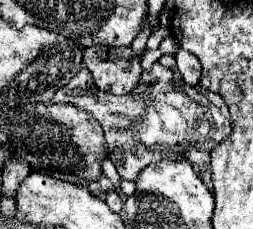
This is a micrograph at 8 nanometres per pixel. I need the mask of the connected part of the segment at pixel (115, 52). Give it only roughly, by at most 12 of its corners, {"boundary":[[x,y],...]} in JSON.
{"boundary":[[92,45],[84,65],[100,91],[130,93],[140,81],[132,47]]}

